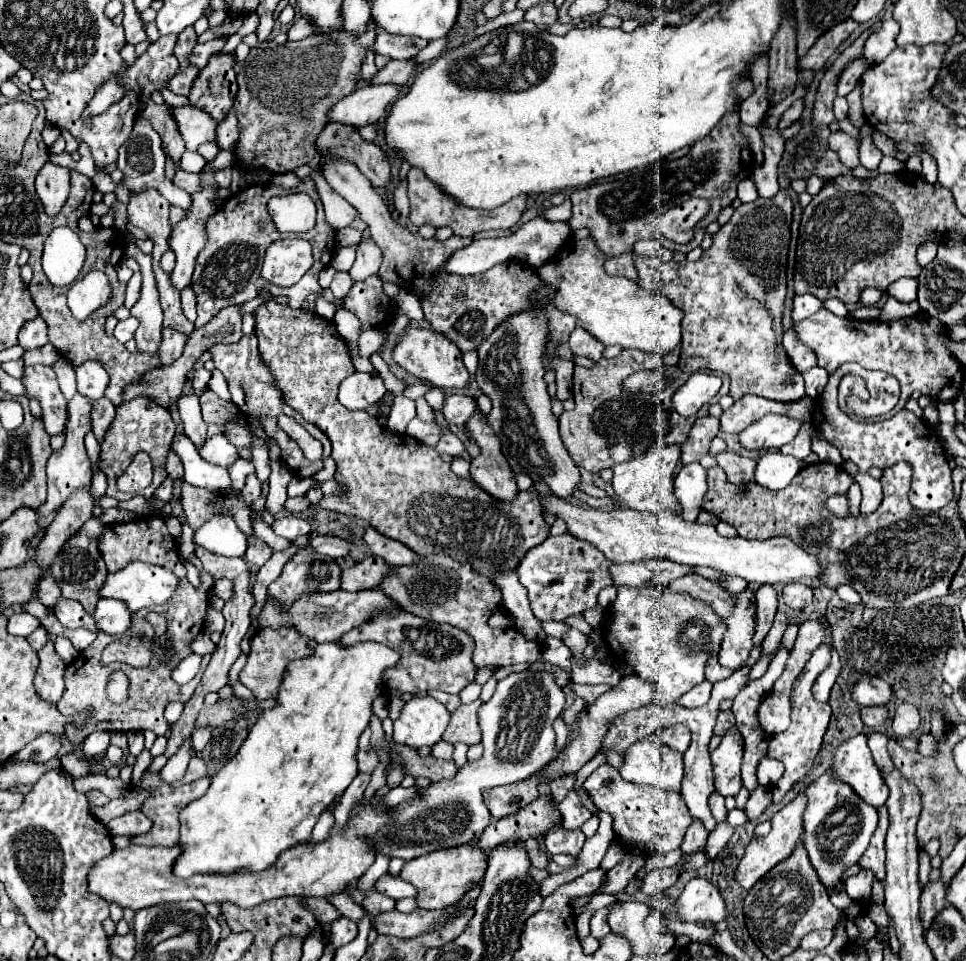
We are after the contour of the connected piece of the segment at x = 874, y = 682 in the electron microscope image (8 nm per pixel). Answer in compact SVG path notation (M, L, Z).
M861 678L855 684L853 698L861 706L887 706L893 700L893 690L881 678Z

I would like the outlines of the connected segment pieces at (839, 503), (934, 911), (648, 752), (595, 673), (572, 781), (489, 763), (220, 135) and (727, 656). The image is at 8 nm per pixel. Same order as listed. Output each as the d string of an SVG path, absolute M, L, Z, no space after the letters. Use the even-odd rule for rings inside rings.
M833 494L833 496L829 496L827 500L825 500L825 506L827 506L827 510L835 516L835 518L847 518L847 516L851 516L851 506L849 506L849 498L847 498L847 494Z
M935 882L935 884L927 884L923 894L921 894L921 926L923 926L923 934L929 930L929 926L933 924L933 920L937 918L937 914L945 908L945 886L943 882Z
M649 736L633 744L623 756L621 776L639 786L655 786L669 792L681 792L683 754L663 746L659 738Z
M573 658L573 676L571 680L575 682L581 682L581 684L609 684L611 688L617 686L621 682L621 674L609 666L609 664L603 664L603 662L597 662L597 660L591 660L589 666L579 666L577 660Z
M565 774L561 778L557 778L555 782L551 782L551 794L553 794L553 802L561 802L561 798L565 798L565 794L569 794L577 784L577 774Z
M523 670L499 680L493 698L477 712L483 732L483 756L477 762L467 762L449 782L435 782L431 788L421 790L417 800L399 804L397 822L377 834L377 850L411 860L419 854L457 846L479 836L489 824L481 790L525 780L543 770L559 754L555 748L553 720L561 714L563 702L565 692L551 672Z
M233 110L227 114L227 118L217 126L217 146L221 150L231 150L237 144L239 130L237 130L237 118Z
M743 590L737 594L737 608L733 616L723 618L727 622L727 632L725 632L725 642L721 644L719 650L719 664L729 670L739 670L745 660L749 658L753 650L753 614L755 614L755 604L751 602L753 594L749 590Z

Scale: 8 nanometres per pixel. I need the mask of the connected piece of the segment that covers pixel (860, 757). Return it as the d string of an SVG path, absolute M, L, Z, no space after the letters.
M859 734L843 742L835 750L831 768L837 778L849 782L853 790L871 806L879 808L887 802L889 790L879 776L879 768L867 746L867 734Z

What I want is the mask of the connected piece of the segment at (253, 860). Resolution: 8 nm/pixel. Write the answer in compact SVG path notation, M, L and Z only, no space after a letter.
M325 642L317 646L313 656L289 662L275 696L277 704L259 714L235 758L213 776L207 794L181 810L179 844L185 850L175 864L175 874L189 878L205 872L261 872L269 868L283 850L307 842L319 816L357 776L359 736L369 726L371 702L379 696L385 670L393 668L399 658L395 650L377 642L363 642L357 646Z

